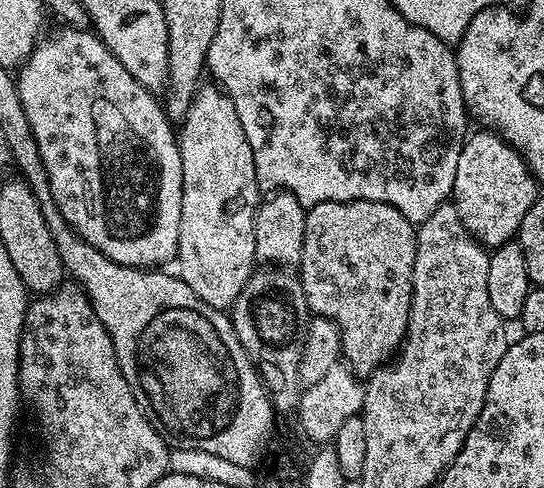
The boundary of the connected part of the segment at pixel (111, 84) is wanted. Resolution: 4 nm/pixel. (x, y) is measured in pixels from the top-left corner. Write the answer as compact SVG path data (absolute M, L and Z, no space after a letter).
M61 28L56 30L51 37L43 36L35 44L29 57L21 62L17 70L19 73L16 73L19 103L23 105L24 115L27 116L28 126L31 127L31 135L35 137L39 157L43 161L44 171L47 172L57 216L62 217L78 237L92 248L98 249L108 259L115 261L116 264L154 267L158 265L157 261L166 261L169 257L171 260L178 252L178 232L182 222L182 160L175 134L173 132L170 134L171 122L156 100L155 94L136 79L132 79L124 63L120 63L120 59L112 55L112 51L102 42L101 37L85 28Z

